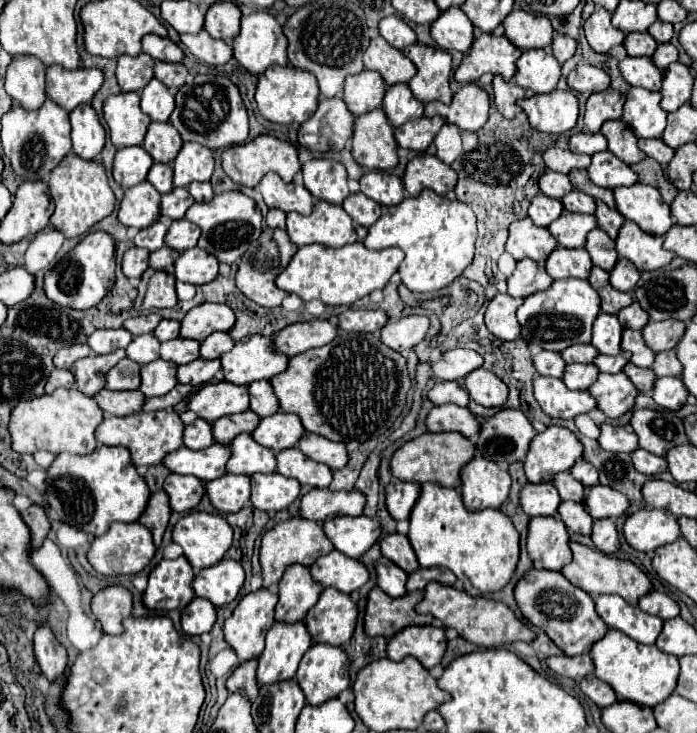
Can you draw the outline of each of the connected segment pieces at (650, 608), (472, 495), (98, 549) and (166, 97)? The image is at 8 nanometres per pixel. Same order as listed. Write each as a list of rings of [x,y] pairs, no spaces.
[[[651,590],[649,594],[645,594],[639,600],[639,608],[647,614],[659,616],[661,620],[669,620],[669,618],[677,618],[679,616],[679,606],[675,600],[671,600],[667,594]]]
[[[479,454],[469,460],[461,472],[461,498],[467,510],[499,508],[509,494],[511,476],[495,462],[481,458]]]
[[[133,522],[133,524],[111,524],[107,534],[93,540],[87,552],[87,560],[97,574],[121,576],[121,574],[141,572],[151,562],[153,554],[155,554],[155,546],[153,540],[149,538],[149,530],[145,530],[145,526],[141,526],[139,522]]]
[[[153,78],[143,90],[141,90],[141,110],[155,122],[165,122],[169,120],[173,112],[175,100],[169,94],[167,86]]]

